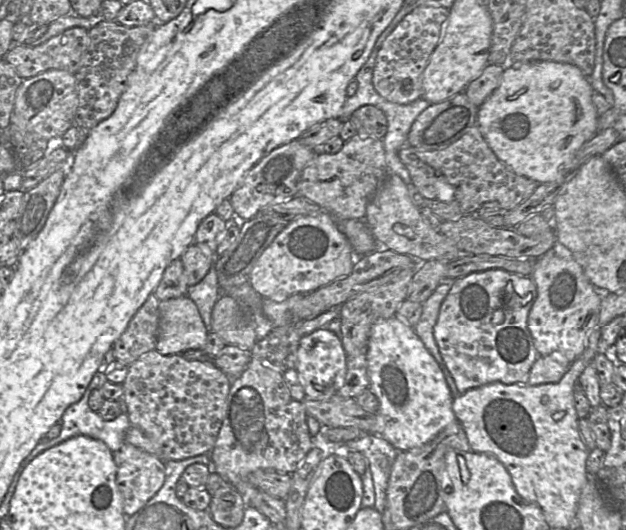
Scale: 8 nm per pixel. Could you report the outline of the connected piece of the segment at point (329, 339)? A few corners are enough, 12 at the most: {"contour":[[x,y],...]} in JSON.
{"contour":[[303,336],[294,370],[306,398],[337,395],[347,373],[342,340]]}

